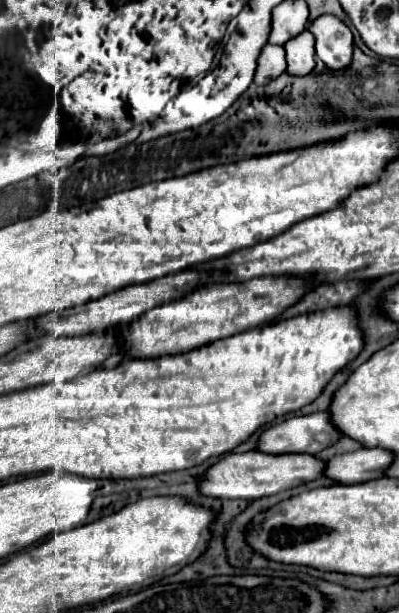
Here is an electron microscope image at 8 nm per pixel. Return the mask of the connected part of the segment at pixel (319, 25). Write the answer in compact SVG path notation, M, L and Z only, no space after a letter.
M321 16L317 22L307 26L313 32L317 44L317 56L331 70L349 68L353 60L353 34L351 30L333 16Z

